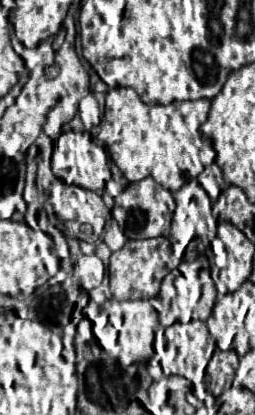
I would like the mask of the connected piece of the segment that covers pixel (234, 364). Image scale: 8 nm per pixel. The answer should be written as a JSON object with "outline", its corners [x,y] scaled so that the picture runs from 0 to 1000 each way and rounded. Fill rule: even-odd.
{"outline":[[[918,843],[839,846],[804,901],[808,933],[839,957],[859,957],[906,933],[933,880],[937,863]]]}

